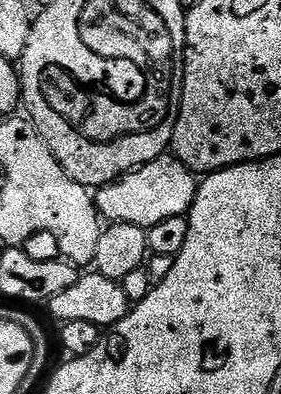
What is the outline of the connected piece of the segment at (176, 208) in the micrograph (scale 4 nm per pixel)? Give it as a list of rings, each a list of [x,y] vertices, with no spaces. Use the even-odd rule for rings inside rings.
[[[167,153],[161,159],[153,159],[152,162],[145,163],[143,167],[138,167],[135,171],[128,172],[122,178],[117,179],[116,182],[97,188],[96,206],[99,216],[111,224],[131,223],[132,225],[149,229],[152,225],[160,225],[160,221],[164,221],[168,217],[186,215],[194,204],[198,185],[199,180],[196,178],[195,172],[185,167],[173,154]]]

